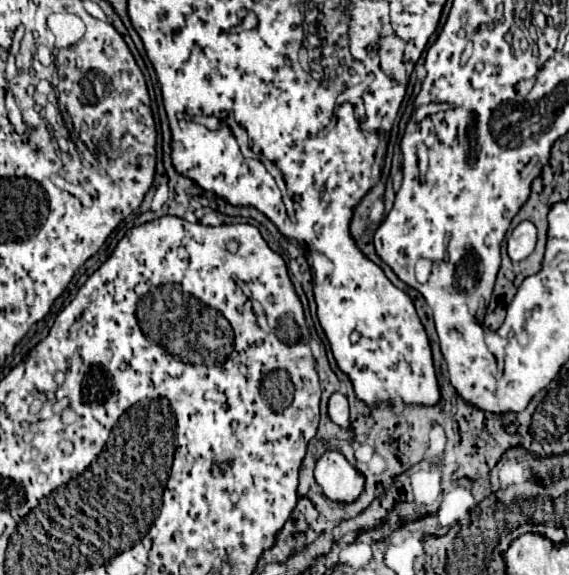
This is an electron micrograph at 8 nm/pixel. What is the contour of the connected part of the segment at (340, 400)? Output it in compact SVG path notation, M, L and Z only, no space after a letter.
M333 393L329 399L329 417L333 423L349 423L349 405L347 397L341 393Z

